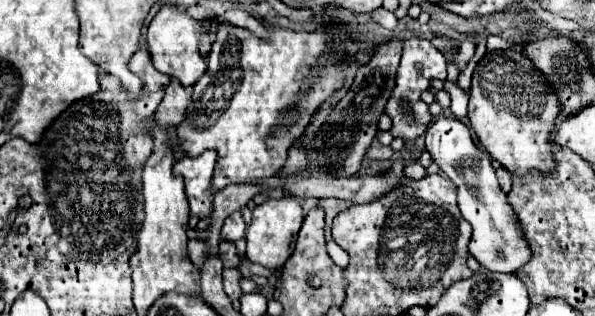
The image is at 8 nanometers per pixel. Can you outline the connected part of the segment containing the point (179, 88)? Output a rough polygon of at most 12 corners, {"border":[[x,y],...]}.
{"border":[[171,80],[155,112],[165,126],[185,120],[191,88]]}

